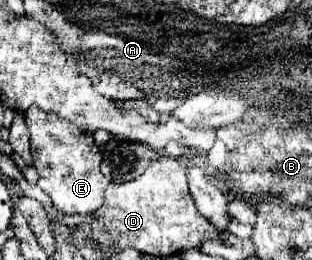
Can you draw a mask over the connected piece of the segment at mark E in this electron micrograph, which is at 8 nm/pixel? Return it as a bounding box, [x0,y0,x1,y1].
[26,107,110,215]

